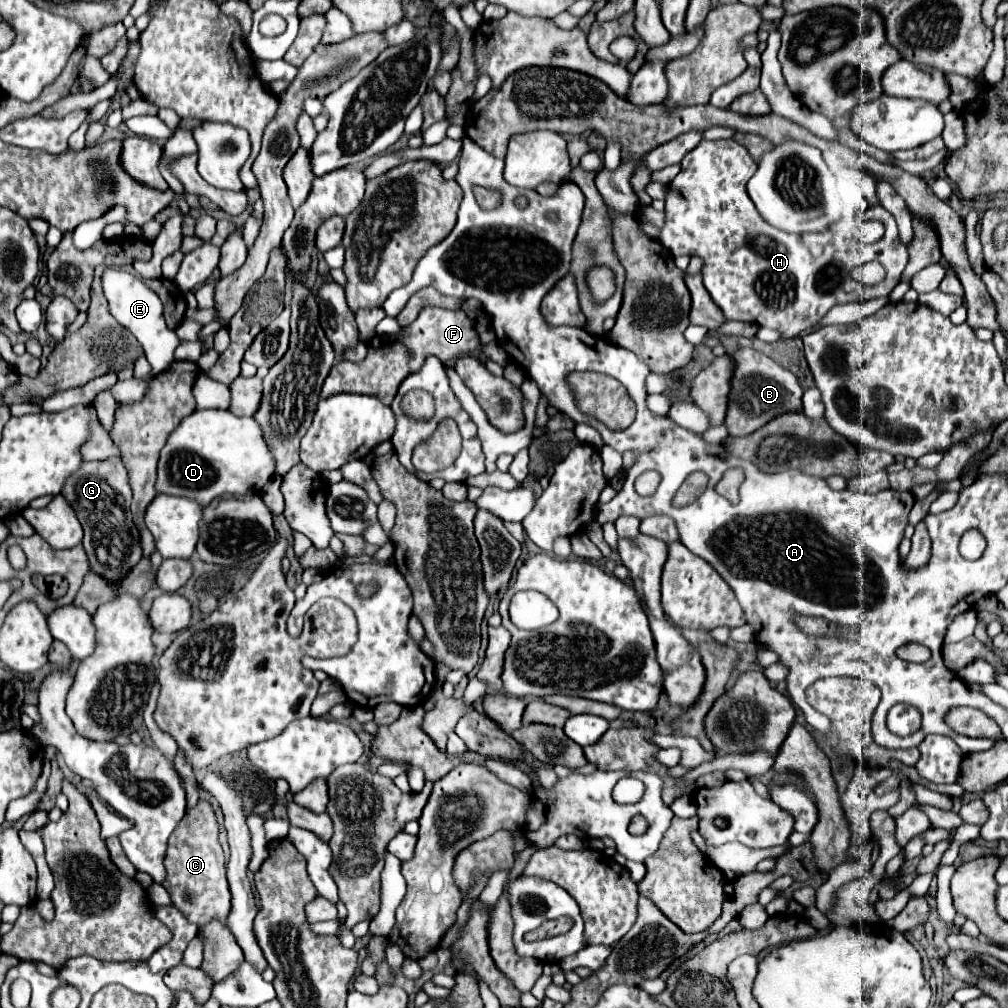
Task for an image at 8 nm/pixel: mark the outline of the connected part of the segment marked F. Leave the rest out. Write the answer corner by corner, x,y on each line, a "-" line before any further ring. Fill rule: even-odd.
425,307
419,313
419,317
407,327
401,327
397,335
375,335
367,343
367,349
369,353
363,361
359,363
339,361
331,367
331,373
327,375
321,389
321,399
327,399
339,393
357,393
357,395
377,397
379,401
383,401
383,405
389,405
397,393
399,381
403,381
407,373
413,373
415,369
419,369
419,365
423,363
423,357
431,353
447,363
453,357
471,353
473,349
482,349
489,360
502,366
508,363
508,355
498,341
492,341
487,345
479,341
479,335
475,331
475,321
469,319
463,309
449,311
441,307

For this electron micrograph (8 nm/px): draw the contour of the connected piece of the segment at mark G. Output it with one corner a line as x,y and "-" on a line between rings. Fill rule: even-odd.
109,457
103,461
83,461
81,467
71,477
67,477
61,495
73,507
79,523
83,525
83,547
87,551
91,569
101,577
107,577
109,581
125,577
143,555
139,547
139,531
131,521
131,487
121,457
-
97,549
107,549
109,557
105,561
99,561

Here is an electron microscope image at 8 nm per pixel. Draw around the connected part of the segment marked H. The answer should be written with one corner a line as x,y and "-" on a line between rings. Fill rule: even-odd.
735,139
719,141
701,141
693,151
689,151
681,161
679,175
669,183
665,197
665,223
661,227
661,243
675,255
697,255
703,259
701,275
703,285
709,291
711,299
719,305
727,319
757,323
769,329
779,331
783,337
791,339
799,333
815,327
825,313
841,303
851,301
869,301
877,297
887,297
895,285
901,281
901,273
907,265
907,247
899,241
899,231
895,217
883,207
871,207
861,219
879,219
885,225
885,233
875,243
859,243
853,239
851,219
841,219
823,233
805,233
791,235
771,227
759,211
755,209
751,197
747,195
747,181
753,177
757,165
743,145
-
867,261
879,261
887,277
875,285
863,285
853,279
851,271

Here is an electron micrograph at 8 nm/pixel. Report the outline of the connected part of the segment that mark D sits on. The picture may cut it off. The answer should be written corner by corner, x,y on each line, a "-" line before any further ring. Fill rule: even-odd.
203,409
183,417
167,437
157,467
157,493
179,495
209,505
225,493
259,493
273,477
275,461
253,417
237,417
231,411

